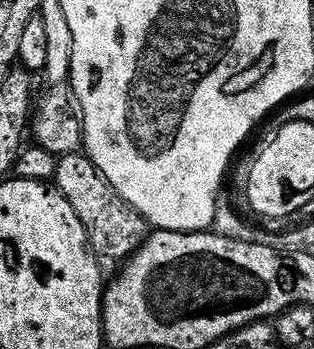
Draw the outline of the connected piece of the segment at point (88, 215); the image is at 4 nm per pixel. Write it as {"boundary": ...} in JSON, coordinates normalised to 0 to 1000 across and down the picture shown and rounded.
{"boundary":[[[226,438],[194,447],[182,458],[172,484],[169,521],[178,527],[185,556],[204,562],[220,576],[229,599],[255,622],[255,633],[268,645],[280,676],[280,693],[303,731],[322,736],[328,745],[379,742],[379,748],[398,748],[452,705],[471,673],[465,630],[420,599],[420,587],[408,587],[376,562],[369,542],[357,542],[347,519],[309,490],[293,458],[277,456],[271,441]]]}

